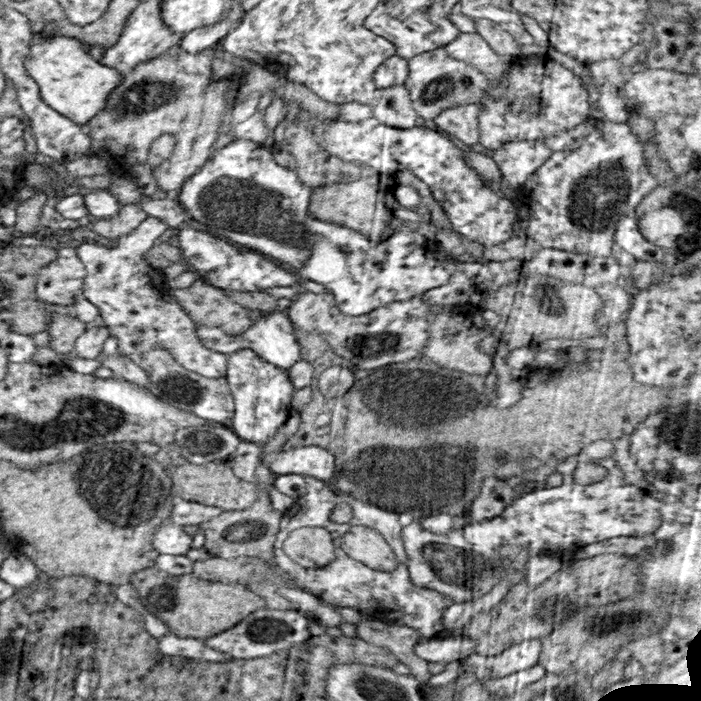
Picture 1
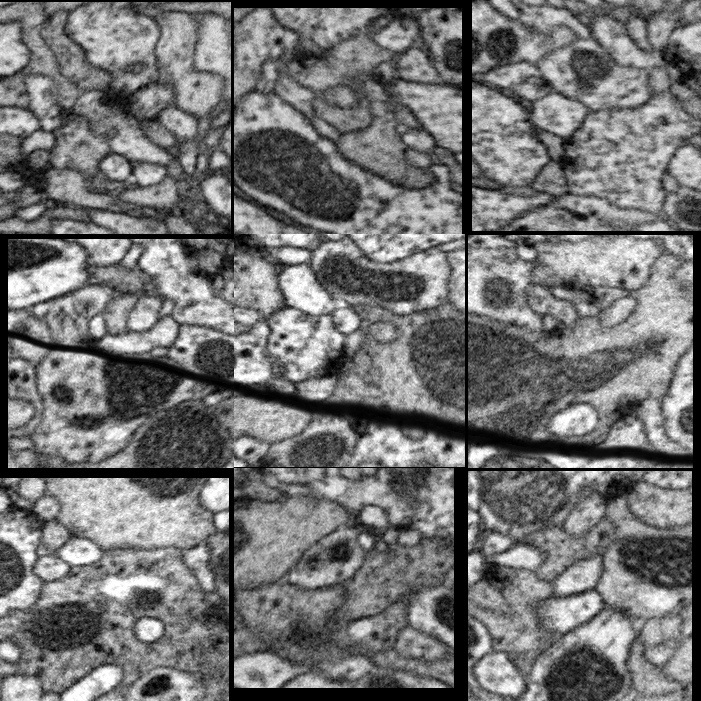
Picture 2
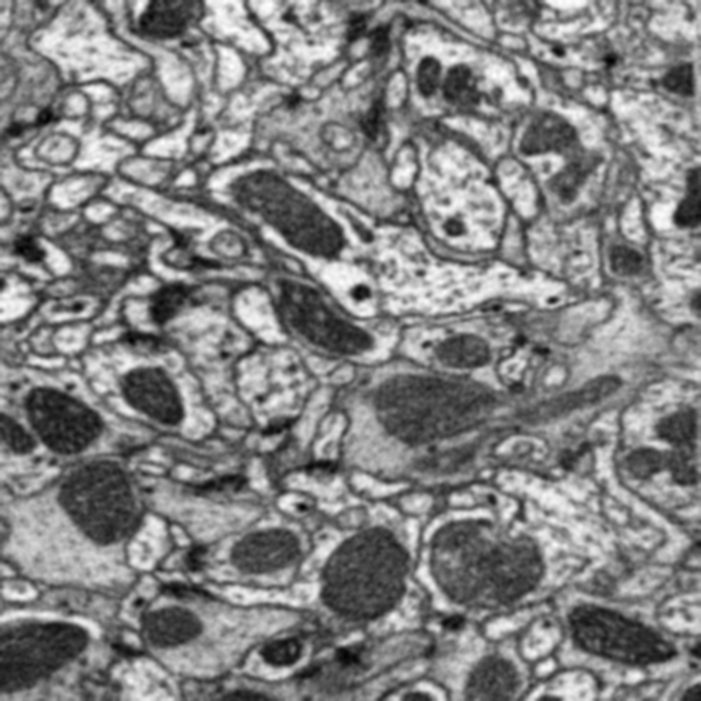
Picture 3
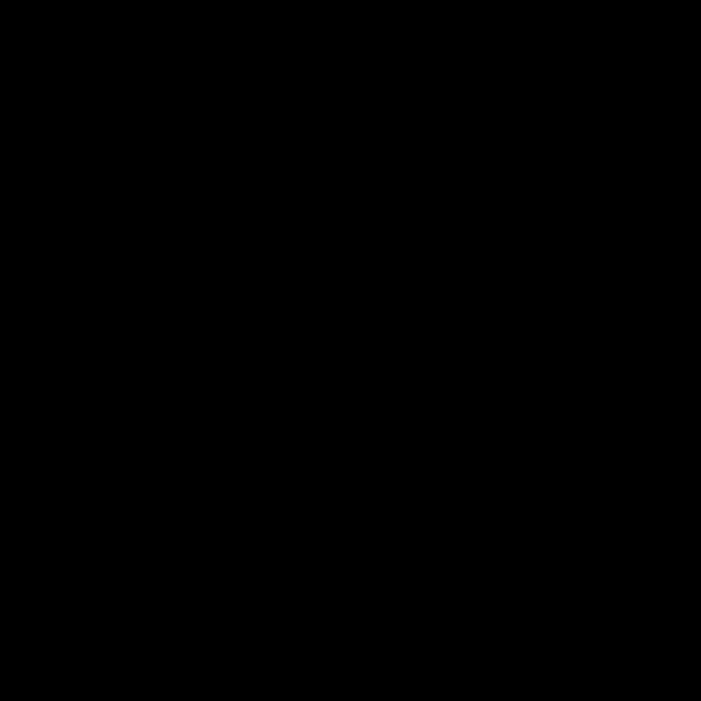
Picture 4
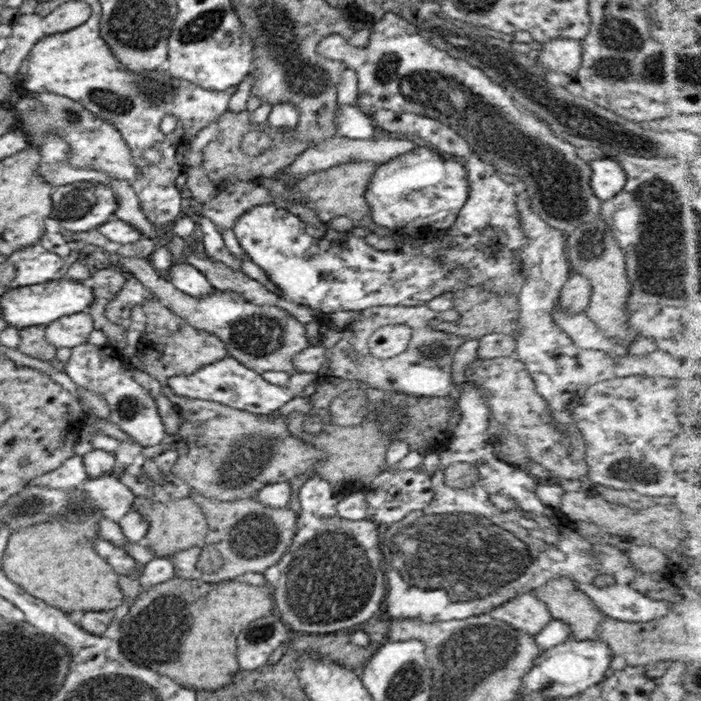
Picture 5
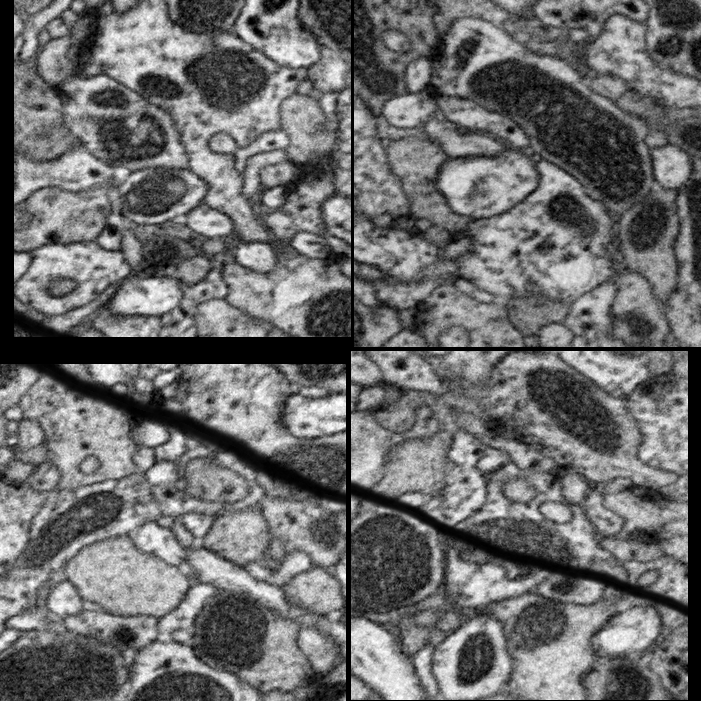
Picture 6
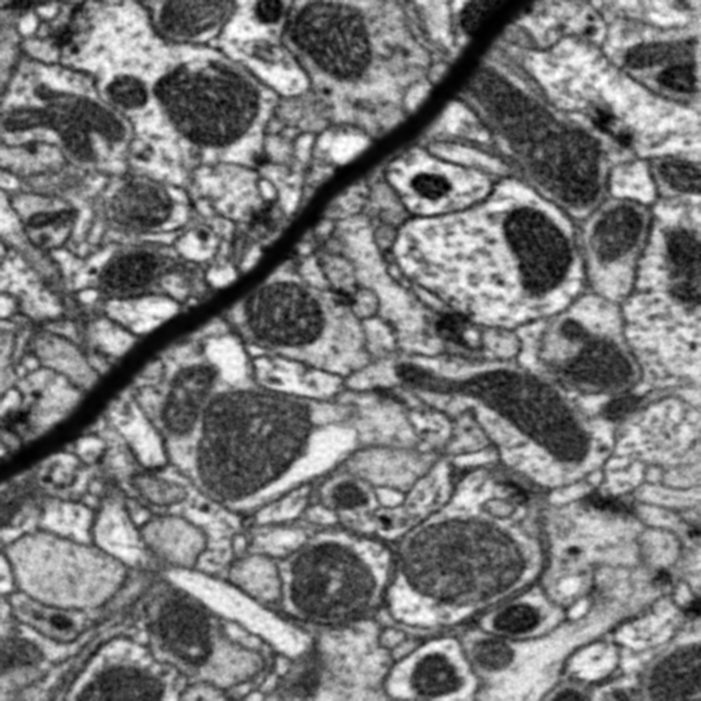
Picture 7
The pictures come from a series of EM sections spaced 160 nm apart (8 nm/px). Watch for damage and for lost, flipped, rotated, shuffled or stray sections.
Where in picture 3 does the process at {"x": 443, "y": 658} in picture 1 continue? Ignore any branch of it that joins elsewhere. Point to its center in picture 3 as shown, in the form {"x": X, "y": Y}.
{"x": 496, "y": 628}

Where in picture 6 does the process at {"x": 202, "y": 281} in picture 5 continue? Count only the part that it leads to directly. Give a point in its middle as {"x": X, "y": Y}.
{"x": 255, "y": 256}

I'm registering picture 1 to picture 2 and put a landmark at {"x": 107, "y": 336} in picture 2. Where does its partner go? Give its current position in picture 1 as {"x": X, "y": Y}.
{"x": 58, "y": 353}

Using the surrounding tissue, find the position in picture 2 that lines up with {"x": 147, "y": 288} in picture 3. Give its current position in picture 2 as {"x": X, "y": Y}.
{"x": 211, "y": 268}

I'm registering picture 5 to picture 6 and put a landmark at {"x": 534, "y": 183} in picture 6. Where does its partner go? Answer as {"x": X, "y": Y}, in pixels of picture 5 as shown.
{"x": 469, "y": 195}

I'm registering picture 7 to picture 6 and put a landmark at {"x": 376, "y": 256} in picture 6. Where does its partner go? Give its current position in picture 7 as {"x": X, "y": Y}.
{"x": 326, "y": 245}

